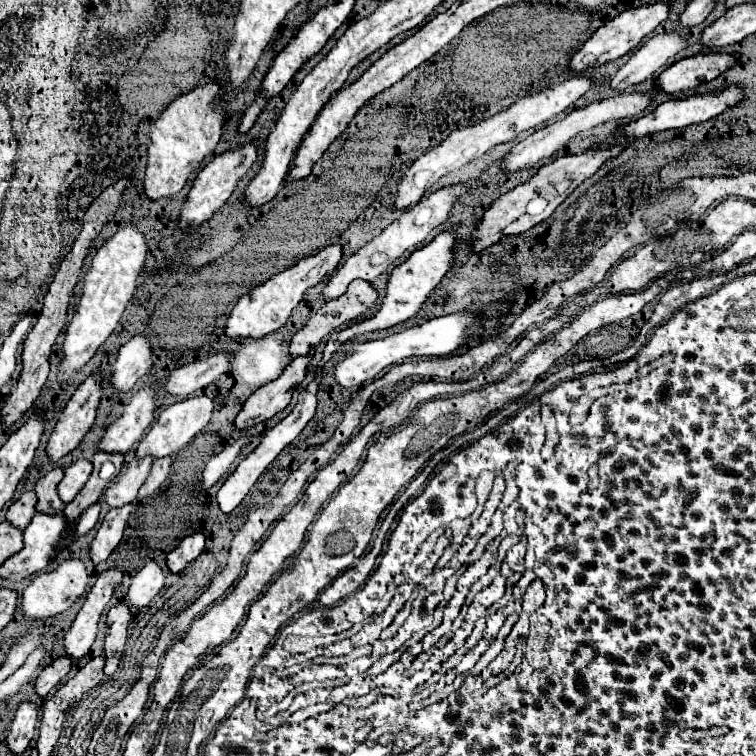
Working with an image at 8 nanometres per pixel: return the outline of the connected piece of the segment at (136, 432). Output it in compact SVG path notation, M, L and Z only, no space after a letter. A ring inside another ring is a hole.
M145 386L143 390L135 392L129 404L125 404L123 416L105 430L97 450L107 454L127 454L133 448L133 444L141 440L141 436L155 418L153 396L153 386Z

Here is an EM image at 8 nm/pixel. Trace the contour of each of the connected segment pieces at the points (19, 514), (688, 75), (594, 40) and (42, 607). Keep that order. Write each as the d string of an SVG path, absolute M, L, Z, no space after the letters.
M23 492L17 502L13 502L7 510L7 522L15 526L17 530L25 530L35 514L35 492Z
M711 52L711 54L697 54L691 58L683 58L659 76L657 90L675 94L681 90L695 88L703 82L715 80L719 74L733 68L737 60L739 54L725 54L725 52Z
M655 2L655 4L645 4L645 6L639 6L639 8L631 8L631 10L625 10L623 14L619 14L617 18L613 18L611 22L603 24L587 42L585 46L573 54L571 58L571 70L575 72L585 72L585 70L591 70L595 66L601 66L605 62L611 62L623 54L627 54L631 48L635 48L647 34L651 34L661 22L665 22L669 18L669 8L671 4L669 2Z
M65 560L61 562L53 572L41 572L33 576L31 584L23 590L21 596L21 612L29 620L47 620L51 616L57 616L73 606L73 602L85 592L89 582L89 574L85 570L85 564L81 560Z

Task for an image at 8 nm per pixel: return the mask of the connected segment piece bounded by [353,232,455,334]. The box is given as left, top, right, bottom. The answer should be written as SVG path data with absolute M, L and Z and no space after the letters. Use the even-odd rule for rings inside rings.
M441 232L431 244L415 250L403 264L395 266L393 272L391 272L391 276L389 276L381 308L371 318L365 318L363 322L353 324L353 330L357 334L385 330L385 328L391 328L391 326L395 326L399 322L405 322L411 316L415 316L419 312L421 304L425 302L425 298L429 296L429 292L441 282L441 278L445 276L445 272L451 268L453 246L455 246L455 236L451 232Z

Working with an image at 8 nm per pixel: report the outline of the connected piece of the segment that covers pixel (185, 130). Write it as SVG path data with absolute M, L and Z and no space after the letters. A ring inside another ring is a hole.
M205 84L175 98L167 110L151 126L151 142L147 148L147 170L143 192L149 200L159 200L177 194L187 178L201 166L203 158L211 154L221 138L225 110L219 102L219 86Z

